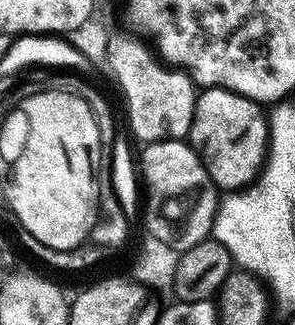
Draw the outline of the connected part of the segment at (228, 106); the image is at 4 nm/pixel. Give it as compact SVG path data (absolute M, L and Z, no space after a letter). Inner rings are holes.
M205 88L195 97L189 143L201 158L216 189L238 190L259 175L269 143L269 116L264 105L224 88Z

